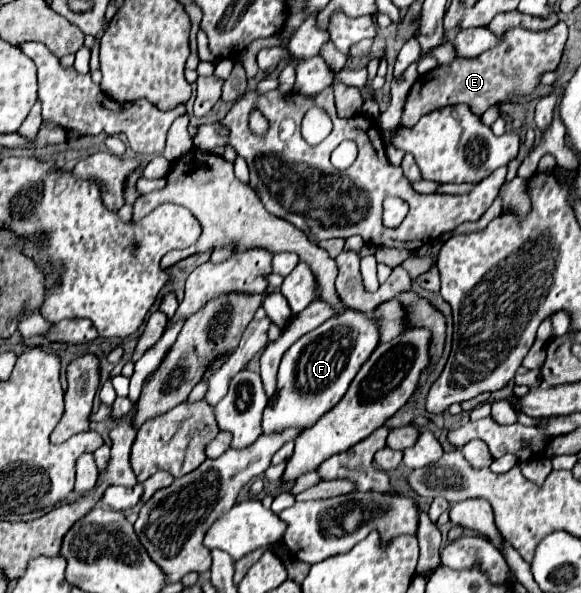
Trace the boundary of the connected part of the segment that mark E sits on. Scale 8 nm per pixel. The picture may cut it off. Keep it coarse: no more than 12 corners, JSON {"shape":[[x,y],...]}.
{"shape":[[565,22],[513,28],[475,58],[419,76],[399,126],[447,104],[475,116],[557,70]]}

